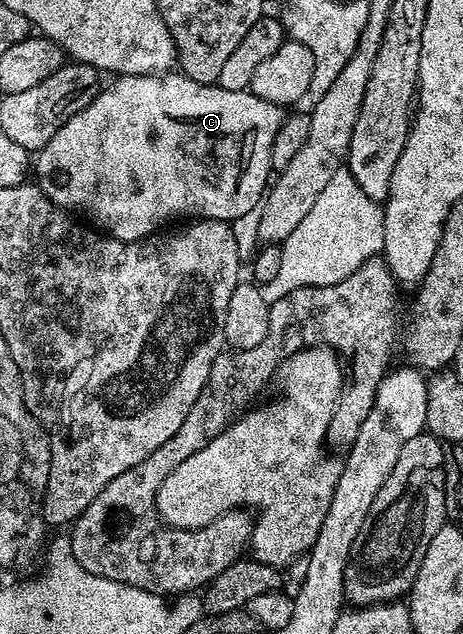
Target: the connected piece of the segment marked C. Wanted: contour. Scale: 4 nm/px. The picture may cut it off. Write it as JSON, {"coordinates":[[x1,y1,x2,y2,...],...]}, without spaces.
{"coordinates":[[172,71,167,75,153,75,143,77,134,75,133,77,117,76,112,86,101,88,97,92,96,98,89,103,78,115,74,115,42,147,34,157,34,177,38,182,40,190,55,205,72,215,79,215,81,218,93,217,95,228,103,231,107,236,116,237,120,241,140,241,143,237,150,237,161,228,163,221,172,221,176,216,188,217,184,219,207,219,209,221,227,221,236,223,239,217,244,217,248,212,255,210,261,204,266,190,270,185,268,173,273,172,272,168,272,148,274,139,286,119,286,113,281,106,274,103,266,103,266,99,258,99,258,95,247,91,226,91,221,85,203,85,197,81]]}

